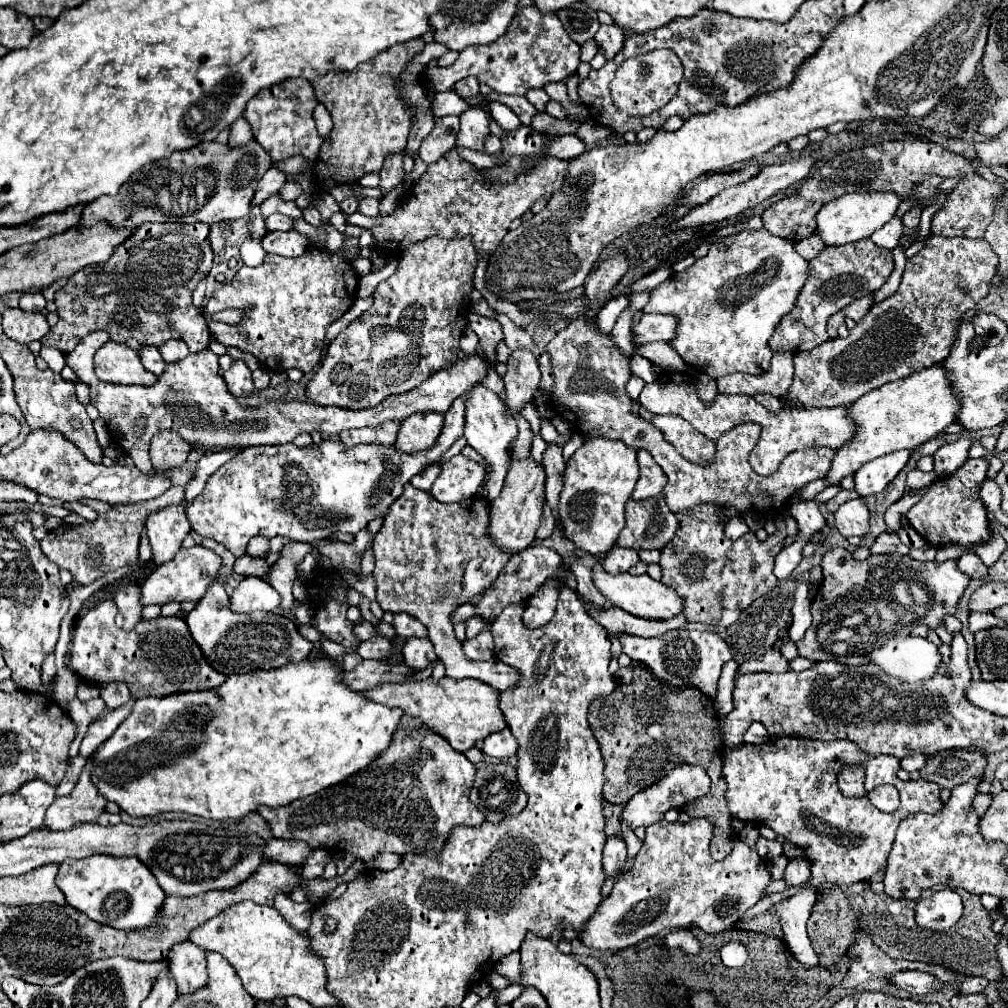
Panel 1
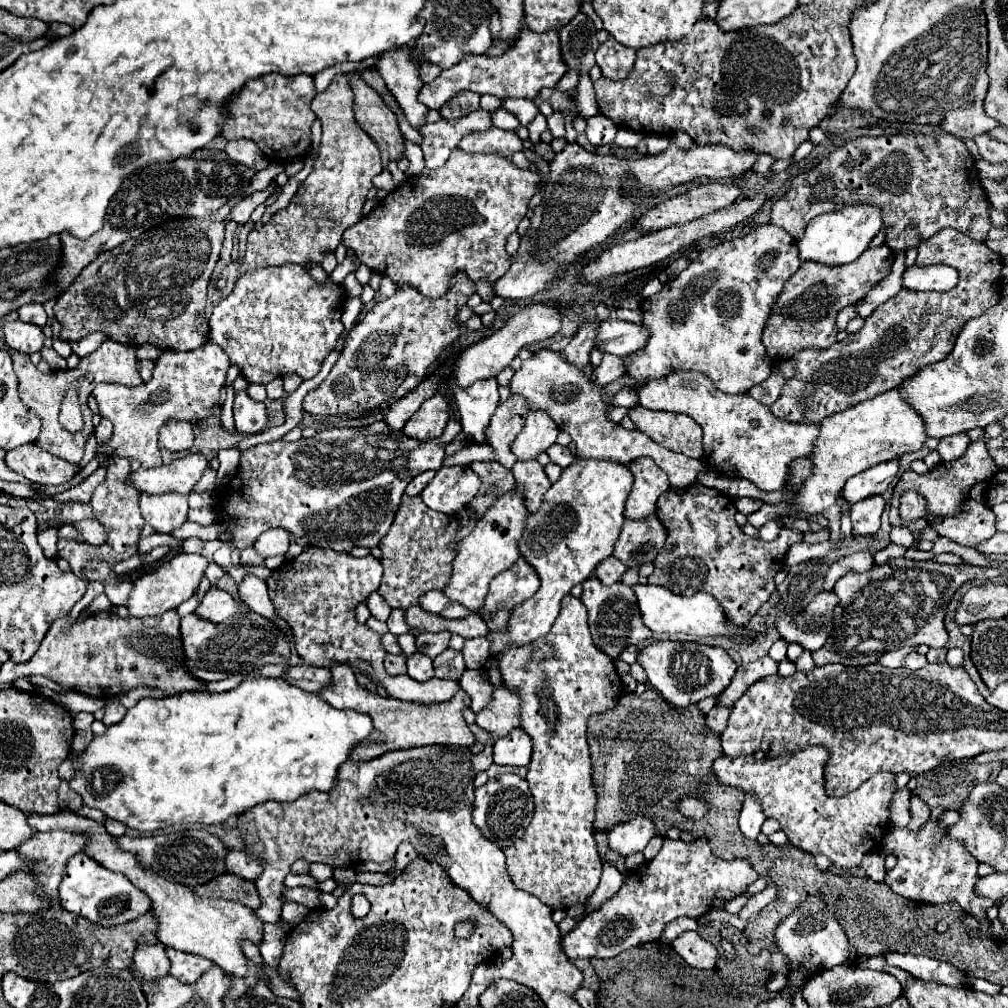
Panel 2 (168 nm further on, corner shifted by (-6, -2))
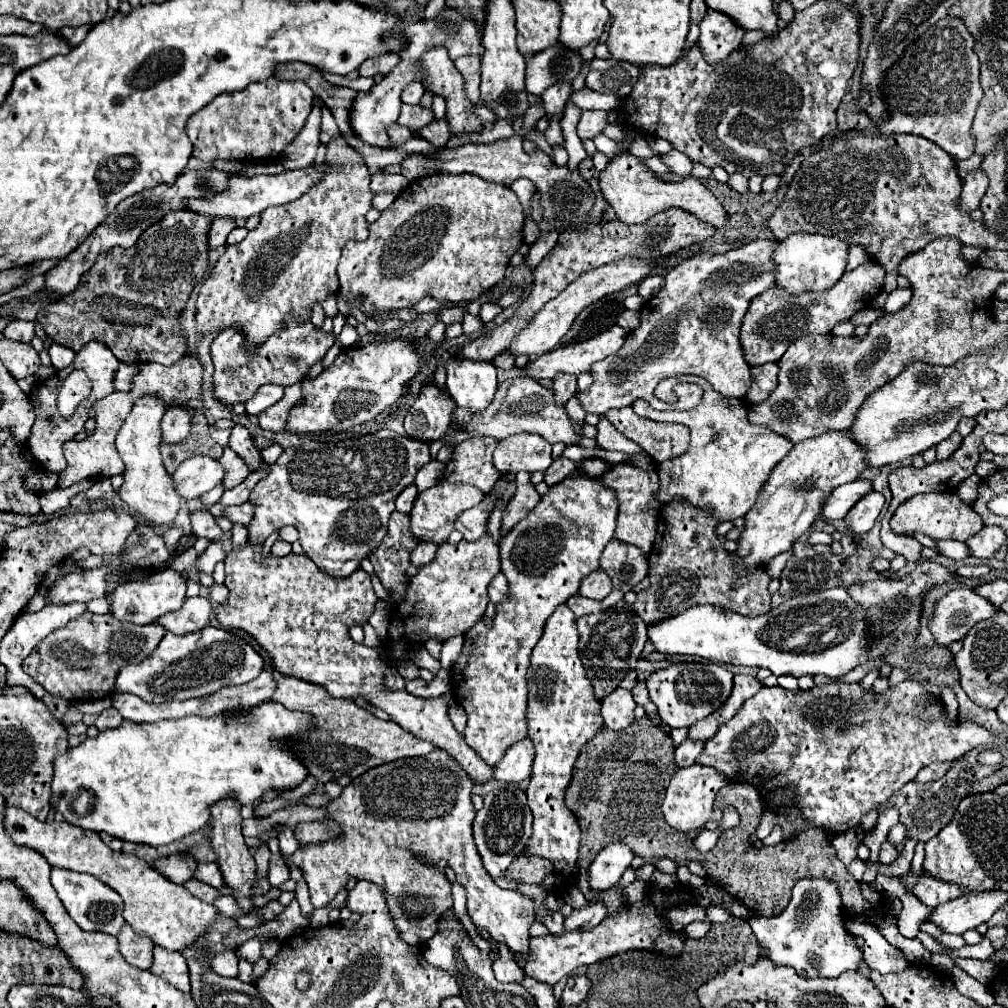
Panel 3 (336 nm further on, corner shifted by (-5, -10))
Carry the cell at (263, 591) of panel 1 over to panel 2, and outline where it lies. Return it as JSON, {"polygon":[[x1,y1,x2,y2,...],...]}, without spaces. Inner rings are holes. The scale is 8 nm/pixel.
{"polygon":[[211,588,203,598,203,604,199,604,195,612,211,622,225,622,239,612,249,612,249,606,243,604,243,600,239,600,237,596,231,596,229,592]]}

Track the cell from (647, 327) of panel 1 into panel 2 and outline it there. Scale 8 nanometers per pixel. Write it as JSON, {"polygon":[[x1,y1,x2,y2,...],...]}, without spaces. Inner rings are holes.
{"polygon":[[609,318,601,322,599,334,597,334,597,346,601,346,603,352,611,352,617,356,633,354,635,350,641,350,647,342,647,328,643,324,631,324,621,322,617,318]]}

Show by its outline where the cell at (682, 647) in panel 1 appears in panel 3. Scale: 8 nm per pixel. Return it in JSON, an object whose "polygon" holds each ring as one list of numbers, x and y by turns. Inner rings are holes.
{"polygon":[[678,662,670,668,650,674,648,682,650,700,656,704,658,714,670,728,690,728,694,722,710,716,718,710,732,694,734,674,720,664,700,664,700,662]]}

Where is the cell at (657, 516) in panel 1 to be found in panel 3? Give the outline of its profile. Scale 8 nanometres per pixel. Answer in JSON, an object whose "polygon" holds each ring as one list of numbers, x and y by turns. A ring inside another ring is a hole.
{"polygon":[[618,540,608,542,600,558,600,570,604,570,612,586,622,592,630,592,648,574,648,560,636,546,626,546]]}

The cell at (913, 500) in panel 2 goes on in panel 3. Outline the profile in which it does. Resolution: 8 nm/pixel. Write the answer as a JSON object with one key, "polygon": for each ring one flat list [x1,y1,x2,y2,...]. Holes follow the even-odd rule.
{"polygon":[[930,492,930,494,918,494,908,498,906,502,902,502,898,506,898,510,894,512,890,526,896,534,902,532,922,532,926,536,930,536,932,540,944,540,944,538,952,538,952,540,960,540,966,542,970,536,974,536,978,530,982,530,982,518,978,518,978,514,964,504,956,494,950,492]]}

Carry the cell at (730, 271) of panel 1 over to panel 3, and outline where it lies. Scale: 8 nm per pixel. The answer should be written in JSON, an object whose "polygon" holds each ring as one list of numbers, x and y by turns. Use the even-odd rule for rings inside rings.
{"polygon":[[756,240,726,254,700,252,694,254,692,258,686,258,682,264,674,266,666,274,664,288,652,300,644,302,640,310,640,326,628,334,622,350,618,350,618,354,610,354,610,358,604,358,602,362,596,362,590,370,594,380,592,386,588,390,576,392,580,406,586,410,586,414,604,414,610,408,632,406,632,402,640,398,650,402,654,410,672,410,658,408,658,400,654,398,652,392,662,378,680,374,694,374,706,378,712,384,712,388,726,398,744,398,750,388,750,366,744,360,738,330,752,298,774,286,772,274,774,264,770,256,776,244,778,244,776,240]]}

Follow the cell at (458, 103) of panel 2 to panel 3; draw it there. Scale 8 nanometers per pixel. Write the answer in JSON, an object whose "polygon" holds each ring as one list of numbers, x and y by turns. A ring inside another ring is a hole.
{"polygon":[[442,118,442,120,434,120,430,122,428,126,424,126,420,132,418,132,420,138,428,140,432,146,436,148,442,148,448,140,450,140,450,130,448,130,448,122]]}

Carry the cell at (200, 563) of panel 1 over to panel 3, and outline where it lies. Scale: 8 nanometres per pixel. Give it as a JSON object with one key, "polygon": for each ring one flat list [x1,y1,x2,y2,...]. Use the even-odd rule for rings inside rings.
{"polygon":[[164,568,146,580,136,582,124,582,110,594,110,614,122,622,132,624,152,624,158,620,158,616,178,610,184,604,186,598,186,580,170,568]]}

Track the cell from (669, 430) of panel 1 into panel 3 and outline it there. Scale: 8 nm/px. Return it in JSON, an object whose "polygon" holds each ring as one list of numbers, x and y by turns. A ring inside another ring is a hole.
{"polygon":[[630,406,622,410,608,410,604,418,610,420,612,426,626,438,642,446,656,462,664,462,668,458,674,458,676,454,684,454,690,442,686,426,646,420,638,416]]}

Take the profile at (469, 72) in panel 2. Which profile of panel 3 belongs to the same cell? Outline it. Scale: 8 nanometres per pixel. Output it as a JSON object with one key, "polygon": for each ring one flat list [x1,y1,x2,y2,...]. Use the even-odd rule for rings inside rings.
{"polygon":[[404,104,402,112,398,116,398,124,406,126,412,132,424,128,430,122,432,122,432,110,422,108,422,106,408,106,408,104]]}

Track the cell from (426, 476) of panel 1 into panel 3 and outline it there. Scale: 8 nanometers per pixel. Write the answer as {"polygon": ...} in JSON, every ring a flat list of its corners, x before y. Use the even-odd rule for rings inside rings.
{"polygon":[[410,484,408,488,404,488,400,492,400,496,396,498,396,510,402,512,402,514,408,514,412,510,412,504,414,504,416,496,418,496,418,490,416,490,414,484]]}

